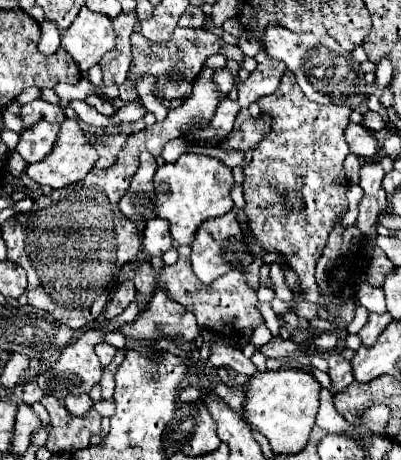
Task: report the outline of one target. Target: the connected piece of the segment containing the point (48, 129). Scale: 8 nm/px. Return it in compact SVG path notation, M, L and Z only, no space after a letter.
M36 122L30 128L24 128L16 146L16 152L28 162L40 162L54 146L56 134L60 126L54 126L50 122Z

